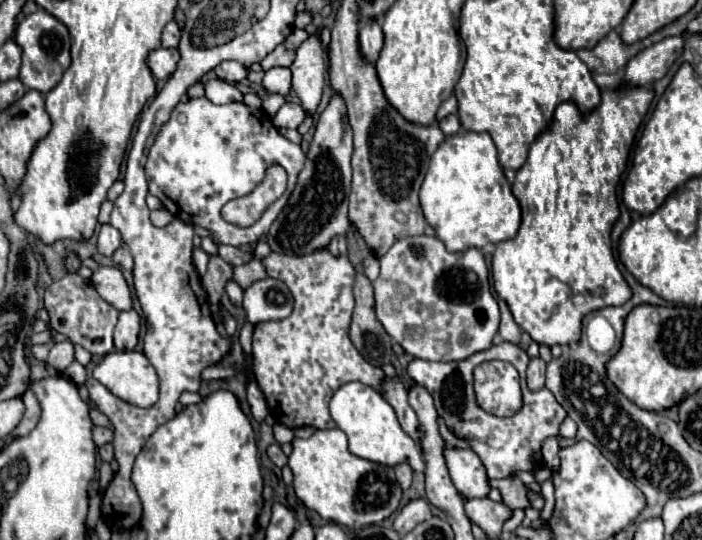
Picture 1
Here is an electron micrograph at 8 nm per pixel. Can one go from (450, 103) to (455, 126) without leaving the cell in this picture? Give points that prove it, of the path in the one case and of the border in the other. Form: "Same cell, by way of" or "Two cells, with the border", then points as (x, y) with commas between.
Two cells, with the border (438, 123), (447, 116), (458, 115)

